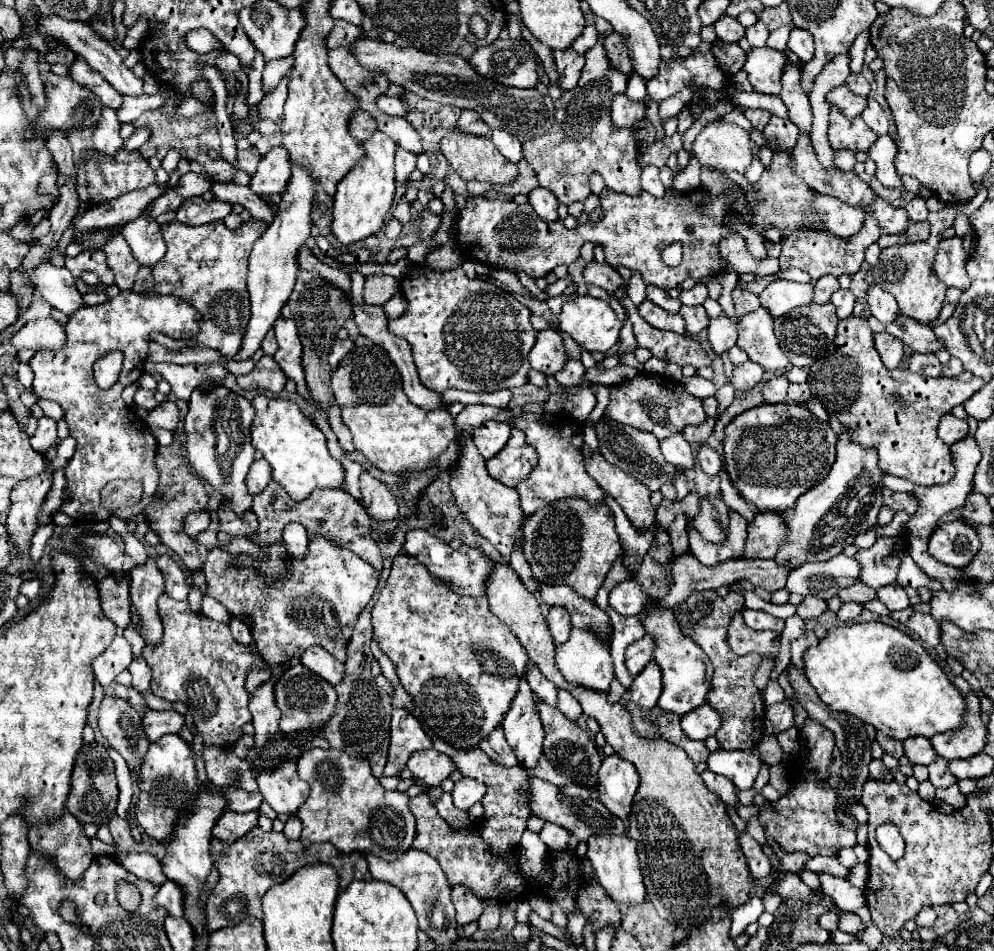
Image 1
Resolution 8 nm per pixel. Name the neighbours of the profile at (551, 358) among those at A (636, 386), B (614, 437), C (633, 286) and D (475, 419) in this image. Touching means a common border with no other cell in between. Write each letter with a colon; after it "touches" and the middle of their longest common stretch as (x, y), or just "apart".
A: apart
B: apart
C: apart
D: apart

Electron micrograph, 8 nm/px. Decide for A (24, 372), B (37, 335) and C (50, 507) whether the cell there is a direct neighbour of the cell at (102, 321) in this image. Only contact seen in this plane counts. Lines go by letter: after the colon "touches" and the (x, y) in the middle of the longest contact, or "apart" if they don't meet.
A: touches (33, 374)
B: touches (56, 348)
C: touches (64, 488)

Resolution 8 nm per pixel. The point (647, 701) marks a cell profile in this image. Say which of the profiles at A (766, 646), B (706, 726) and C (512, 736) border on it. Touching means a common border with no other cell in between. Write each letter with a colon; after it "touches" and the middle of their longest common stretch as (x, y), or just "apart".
A: apart
B: apart
C: apart

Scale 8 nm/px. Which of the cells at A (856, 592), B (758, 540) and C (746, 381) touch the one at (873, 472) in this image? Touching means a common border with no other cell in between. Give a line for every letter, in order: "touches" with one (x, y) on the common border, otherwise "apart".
A: apart
B: touches (787, 535)
C: apart

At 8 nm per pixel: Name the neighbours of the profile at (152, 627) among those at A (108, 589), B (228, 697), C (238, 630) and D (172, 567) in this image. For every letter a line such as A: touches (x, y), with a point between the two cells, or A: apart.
A: touches (128, 592)
B: touches (161, 622)
C: apart
D: touches (161, 572)

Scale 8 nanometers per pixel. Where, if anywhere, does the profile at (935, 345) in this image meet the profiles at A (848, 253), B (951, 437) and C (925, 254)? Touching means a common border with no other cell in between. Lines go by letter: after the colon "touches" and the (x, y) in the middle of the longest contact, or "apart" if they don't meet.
A: apart
B: apart
C: touches (915, 319)

